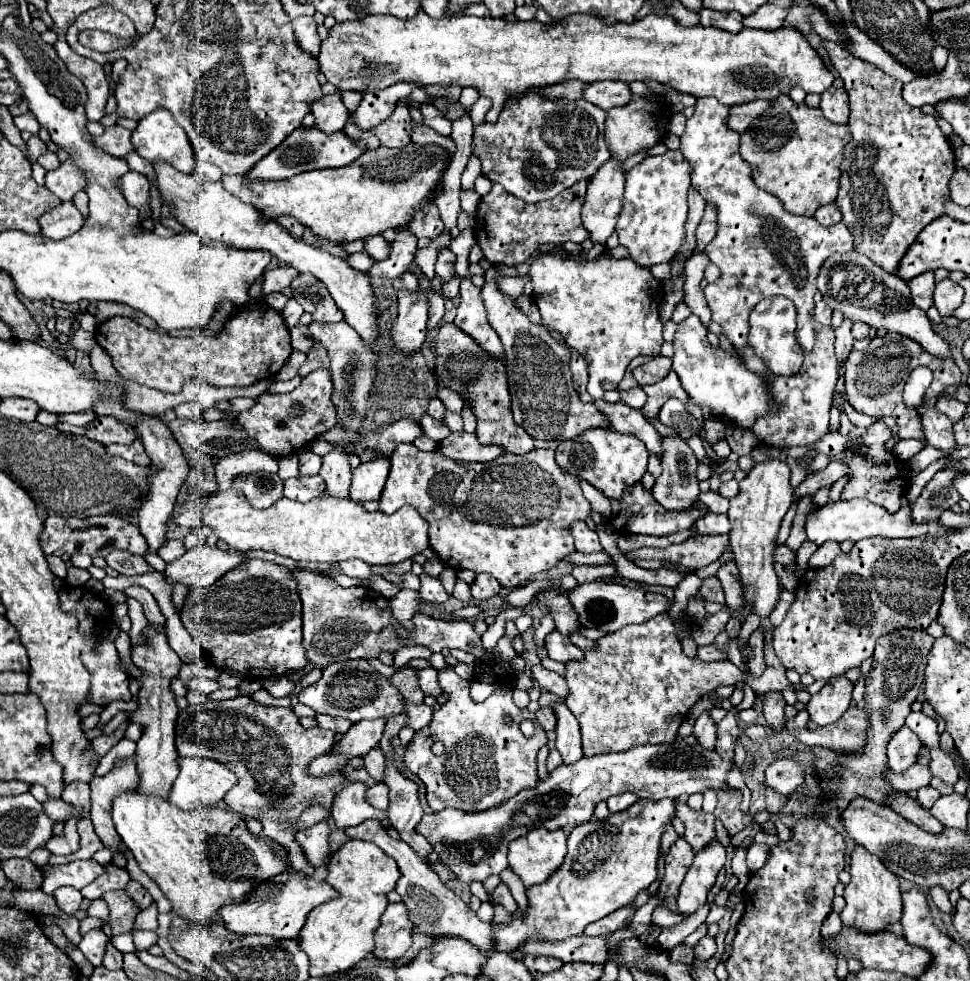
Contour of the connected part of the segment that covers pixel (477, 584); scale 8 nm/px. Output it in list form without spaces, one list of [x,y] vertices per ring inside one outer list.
[[[478,574],[476,580],[474,580],[474,584],[472,584],[472,596],[474,596],[476,600],[480,600],[480,602],[498,596],[500,590],[502,590],[502,588],[500,588],[498,580],[492,578],[492,576],[488,576],[488,574]]]

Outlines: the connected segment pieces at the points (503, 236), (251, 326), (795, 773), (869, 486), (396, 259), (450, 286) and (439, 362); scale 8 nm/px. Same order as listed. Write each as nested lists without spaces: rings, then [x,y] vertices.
[[[588,182],[574,184],[572,188],[560,192],[560,196],[552,200],[544,200],[538,204],[528,204],[524,200],[516,200],[510,196],[504,186],[494,184],[490,194],[482,196],[476,210],[476,240],[492,264],[516,266],[522,264],[540,244],[564,244],[566,240],[582,242],[588,238],[586,228],[580,220],[580,208],[584,202]]]
[[[266,302],[236,308],[232,320],[226,320],[220,332],[210,338],[174,338],[166,332],[148,330],[132,318],[114,316],[96,326],[96,342],[110,354],[120,376],[170,394],[178,394],[184,382],[192,378],[202,378],[212,386],[250,386],[258,380],[276,376],[292,354],[290,332],[282,320],[282,314],[270,308]]]
[[[776,760],[772,762],[766,772],[764,772],[764,784],[768,788],[772,788],[774,792],[782,794],[782,796],[790,796],[802,782],[804,782],[804,772],[802,768],[792,762],[792,760]]]
[[[878,420],[866,430],[864,436],[858,438],[858,442],[852,448],[830,458],[830,460],[842,460],[848,466],[846,470],[848,482],[842,490],[842,500],[868,498],[870,502],[882,508],[888,508],[888,512],[900,510],[902,496],[908,492],[908,486],[910,486],[910,470],[902,460],[898,460],[898,456],[892,450],[886,448],[888,440],[890,440],[890,428],[882,420]]]
[[[404,224],[400,228],[400,232],[396,234],[396,240],[392,242],[392,254],[382,260],[376,262],[370,270],[372,276],[386,276],[386,278],[398,278],[400,274],[404,274],[408,270],[408,266],[414,260],[416,254],[416,236],[408,230],[408,224]]]
[[[454,274],[448,282],[444,282],[442,284],[442,296],[448,296],[448,298],[452,298],[452,296],[456,296],[460,290],[458,290],[458,284],[460,284],[460,276],[458,274]]]
[[[444,324],[438,328],[436,334],[436,368],[434,376],[440,386],[448,386],[450,390],[462,394],[468,398],[468,404],[478,418],[476,438],[480,444],[496,444],[508,454],[526,454],[534,450],[534,440],[512,420],[510,412],[510,396],[508,396],[508,384],[506,384],[506,372],[502,362],[492,360],[480,346],[456,324]]]

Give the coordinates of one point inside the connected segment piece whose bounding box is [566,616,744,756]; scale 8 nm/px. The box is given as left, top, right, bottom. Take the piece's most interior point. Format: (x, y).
(636, 688)

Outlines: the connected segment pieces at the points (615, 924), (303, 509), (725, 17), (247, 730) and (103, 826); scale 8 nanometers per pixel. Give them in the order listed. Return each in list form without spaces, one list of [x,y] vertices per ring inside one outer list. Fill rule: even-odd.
[[[628,906],[628,908],[620,908],[620,910],[608,914],[608,916],[604,916],[604,918],[600,918],[600,920],[588,924],[588,926],[584,928],[582,934],[584,934],[584,936],[600,936],[600,934],[604,934],[604,932],[612,934],[612,932],[620,930],[624,922],[630,922],[632,914],[634,914],[632,906]]]
[[[236,488],[218,490],[212,496],[206,496],[204,500],[186,500],[182,502],[180,510],[172,518],[174,524],[182,528],[200,528],[208,526],[216,534],[218,540],[226,542],[228,548],[246,552],[246,550],[268,550],[276,552],[280,556],[298,560],[298,562],[322,562],[322,564],[334,564],[340,560],[358,558],[366,564],[396,564],[406,558],[412,558],[414,554],[420,554],[428,548],[428,522],[416,512],[412,506],[402,506],[394,514],[382,514],[382,512],[366,512],[360,504],[352,500],[340,500],[340,498],[314,498],[310,502],[296,502],[288,498],[280,498],[276,504],[264,510],[256,510],[248,504],[244,494],[240,494]]]
[[[708,8],[700,10],[700,18],[702,18],[702,26],[714,26],[714,28],[720,28],[720,30],[728,30],[728,32],[740,32],[744,26],[742,26],[742,16],[738,12],[728,12],[728,14],[722,14],[722,12],[712,12]]]
[[[236,696],[234,700],[214,702],[208,700],[200,706],[188,706],[176,720],[176,750],[180,756],[208,756],[236,774],[238,784],[224,796],[230,810],[258,818],[264,826],[264,836],[276,840],[288,850],[294,872],[314,874],[312,864],[304,860],[300,848],[296,848],[296,832],[288,828],[302,808],[308,804],[332,804],[332,788],[344,782],[342,774],[332,774],[324,780],[312,780],[304,772],[308,760],[328,752],[334,744],[334,732],[322,728],[304,728],[292,708],[276,708],[254,702],[250,696]],[[236,754],[236,762],[228,762],[228,756]]]
[[[130,756],[130,758],[124,758],[124,762],[120,766],[114,766],[110,772],[106,772],[104,776],[96,776],[90,782],[90,788],[92,788],[90,820],[94,824],[94,830],[106,848],[114,848],[122,854],[124,854],[124,844],[122,844],[118,832],[114,830],[112,816],[110,816],[112,800],[120,792],[136,790],[138,780],[140,780],[140,776],[136,772],[136,758]]]

